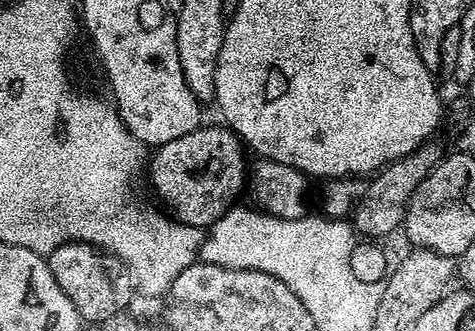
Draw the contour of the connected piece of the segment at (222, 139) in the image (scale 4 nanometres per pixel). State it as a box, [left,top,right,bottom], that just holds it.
[148,125,248,229]

